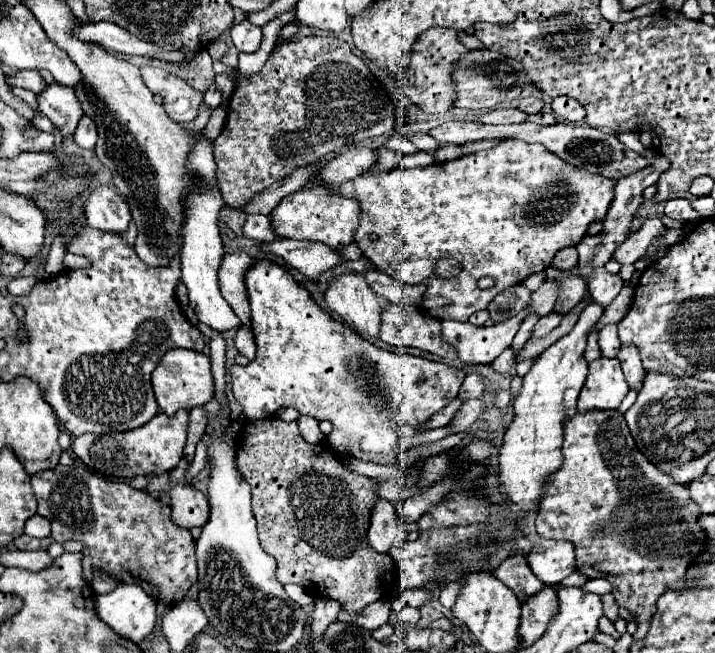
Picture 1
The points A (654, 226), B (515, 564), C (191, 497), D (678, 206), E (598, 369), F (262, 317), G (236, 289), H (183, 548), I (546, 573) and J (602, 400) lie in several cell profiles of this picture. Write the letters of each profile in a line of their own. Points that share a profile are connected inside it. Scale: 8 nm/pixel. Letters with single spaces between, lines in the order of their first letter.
A
B
C
D
E J
F
G
H
I

